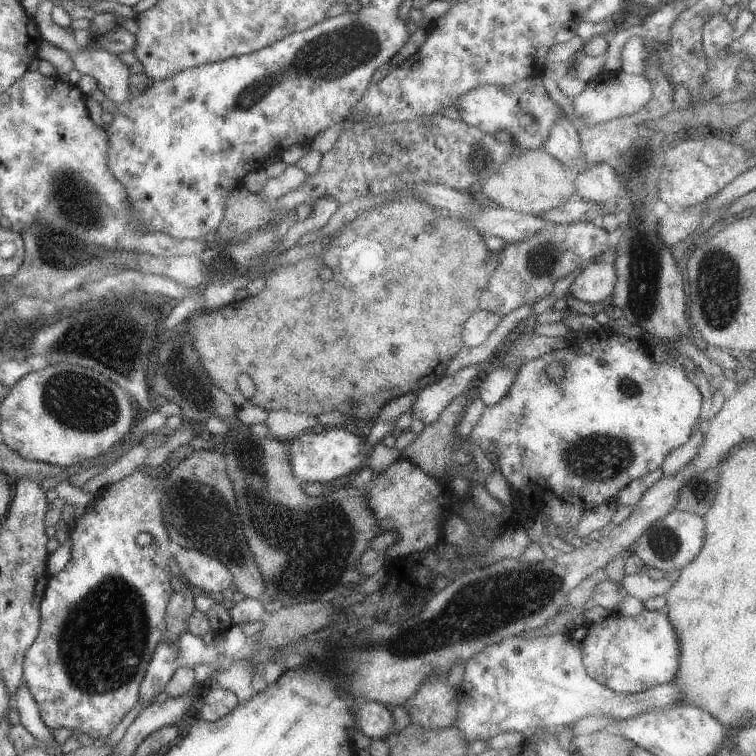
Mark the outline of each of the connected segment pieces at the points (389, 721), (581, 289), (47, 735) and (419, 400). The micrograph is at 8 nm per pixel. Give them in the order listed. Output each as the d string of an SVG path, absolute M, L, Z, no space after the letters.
M355 697L355 704L353 704L353 716L356 717L357 724L355 727L359 732L363 732L367 738L371 740L384 740L392 732L393 718L389 708L377 701L368 701L361 697Z
M592 261L587 263L571 282L568 292L587 304L602 302L609 296L615 284L613 263Z
M24 683L17 688L17 692L13 694L14 707L19 716L19 724L35 737L35 740L43 742L44 747L52 752L54 743L53 736L49 728L47 728L39 718L37 704L30 695L29 690Z
M479 364L460 368L453 376L444 375L437 382L423 387L417 392L411 406L411 418L418 419L427 429L431 422L441 414L448 402L465 393L465 388L473 378L481 375Z

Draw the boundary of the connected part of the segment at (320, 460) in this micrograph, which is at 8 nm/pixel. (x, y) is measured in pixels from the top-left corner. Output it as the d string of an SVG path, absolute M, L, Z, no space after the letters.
M343 426L316 427L304 431L288 442L288 458L291 472L303 484L320 484L331 488L351 472L365 464L370 449L363 444L363 437L347 432Z

